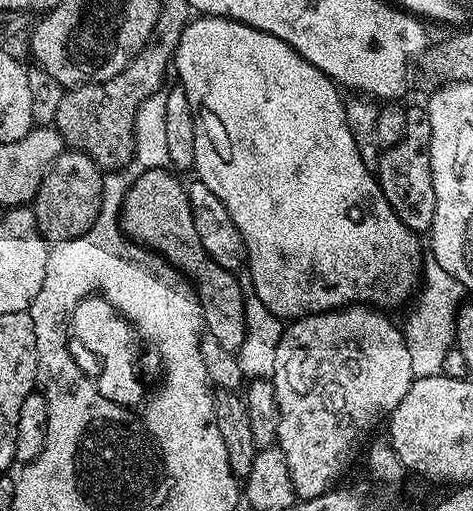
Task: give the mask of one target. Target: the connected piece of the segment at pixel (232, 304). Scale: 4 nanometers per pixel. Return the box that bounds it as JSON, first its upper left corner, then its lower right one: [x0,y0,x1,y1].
[121,167,246,353]

